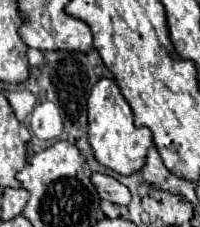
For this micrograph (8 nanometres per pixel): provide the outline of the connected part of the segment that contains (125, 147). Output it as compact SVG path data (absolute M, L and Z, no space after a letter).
M101 78L89 94L89 100L87 100L87 138L89 138L89 144L95 152L95 158L103 166L107 166L119 174L133 174L133 172L141 170L145 164L147 150L153 144L151 130L147 130L145 126L137 128L133 124L133 112L131 112L129 104L125 102L125 98L121 96L113 78Z

